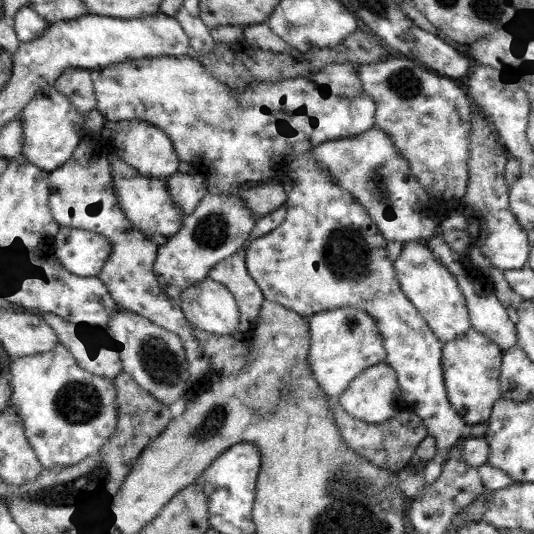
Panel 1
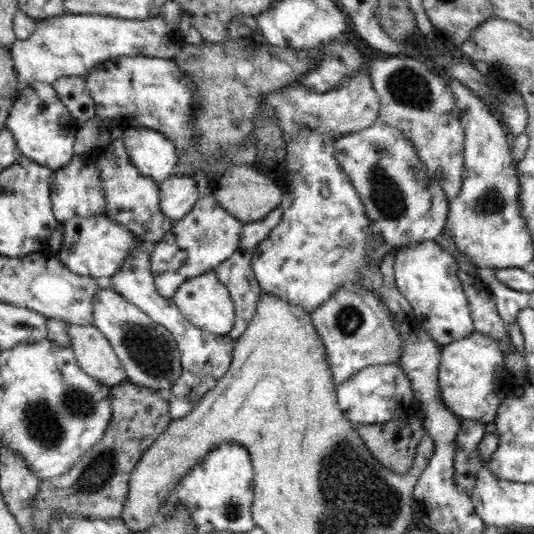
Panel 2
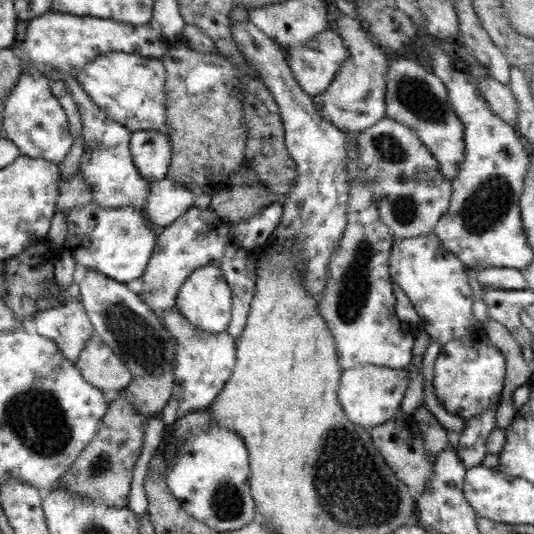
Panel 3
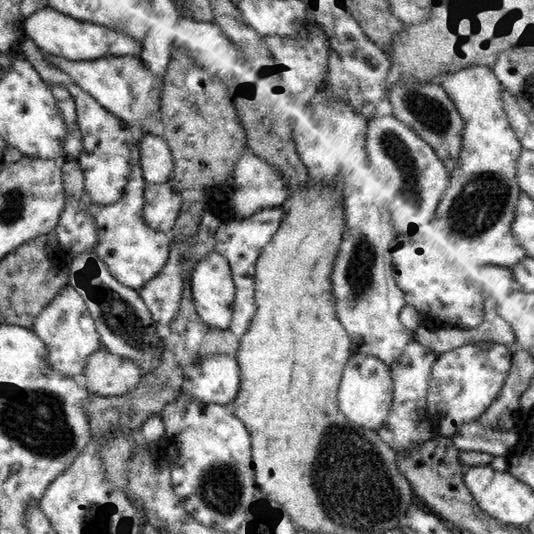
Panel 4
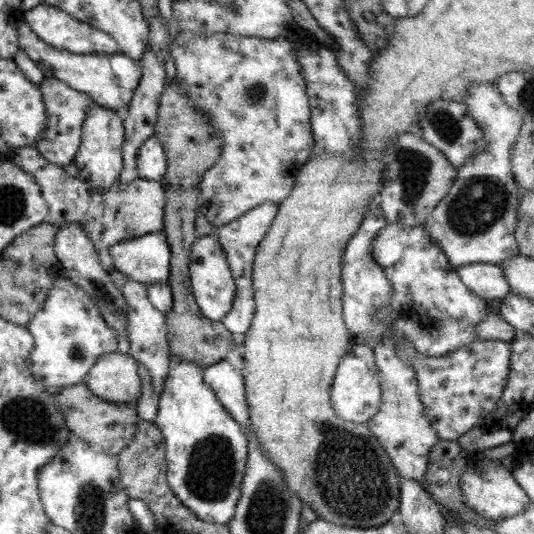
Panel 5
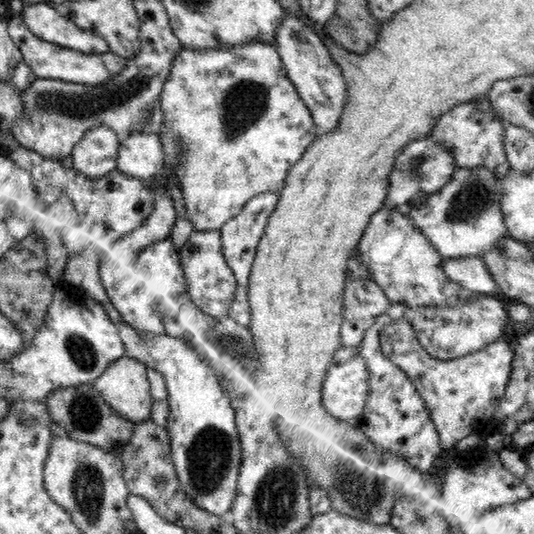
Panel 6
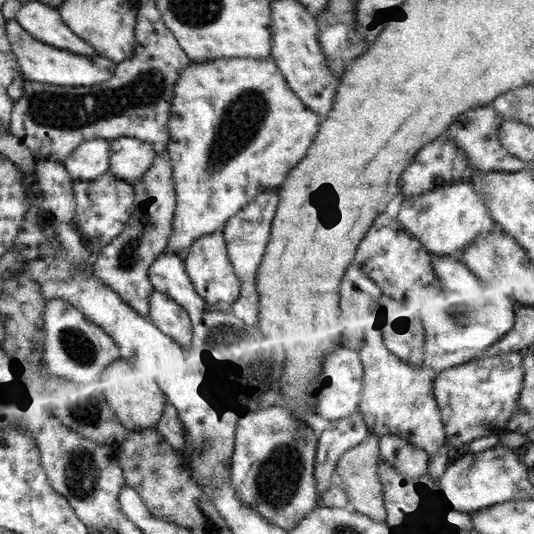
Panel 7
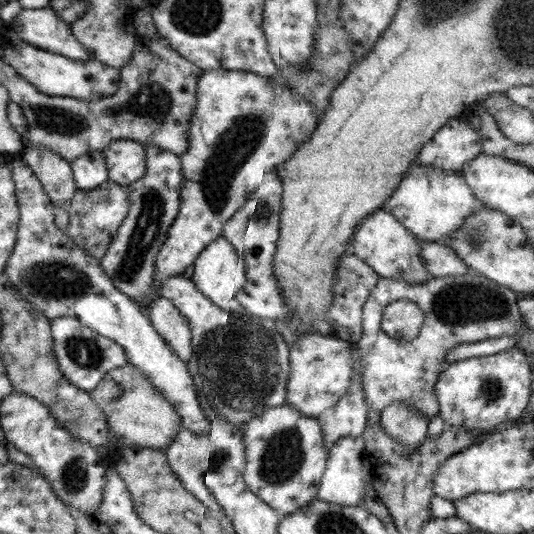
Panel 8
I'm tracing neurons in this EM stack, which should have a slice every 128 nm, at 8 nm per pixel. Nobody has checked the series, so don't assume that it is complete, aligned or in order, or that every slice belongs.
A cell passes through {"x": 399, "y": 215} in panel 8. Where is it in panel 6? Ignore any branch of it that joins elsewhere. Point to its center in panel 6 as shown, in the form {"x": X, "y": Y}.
{"x": 462, "y": 220}

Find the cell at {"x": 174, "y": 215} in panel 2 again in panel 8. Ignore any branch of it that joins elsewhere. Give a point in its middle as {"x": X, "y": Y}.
{"x": 95, "y": 214}

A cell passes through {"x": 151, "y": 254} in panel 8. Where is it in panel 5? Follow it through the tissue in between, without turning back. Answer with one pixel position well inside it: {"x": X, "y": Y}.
{"x": 147, "y": 335}

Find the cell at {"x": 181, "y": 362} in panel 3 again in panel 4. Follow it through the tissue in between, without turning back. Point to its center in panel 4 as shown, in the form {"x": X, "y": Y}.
{"x": 214, "y": 378}

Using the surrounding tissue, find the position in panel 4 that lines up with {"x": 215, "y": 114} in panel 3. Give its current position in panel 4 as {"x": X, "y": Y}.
{"x": 218, "y": 116}

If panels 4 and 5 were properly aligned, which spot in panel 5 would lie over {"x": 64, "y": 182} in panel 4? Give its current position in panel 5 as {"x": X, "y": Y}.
{"x": 61, "y": 180}

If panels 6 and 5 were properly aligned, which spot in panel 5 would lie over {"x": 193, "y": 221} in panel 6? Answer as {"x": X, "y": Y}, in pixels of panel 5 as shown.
{"x": 197, "y": 223}

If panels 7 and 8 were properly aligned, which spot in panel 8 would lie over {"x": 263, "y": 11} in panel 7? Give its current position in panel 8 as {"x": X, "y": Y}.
{"x": 265, "y": 18}

